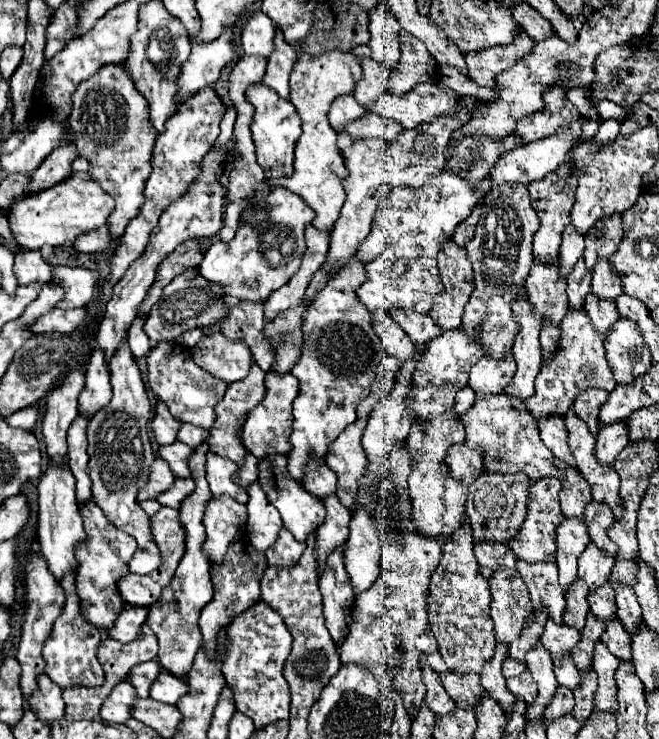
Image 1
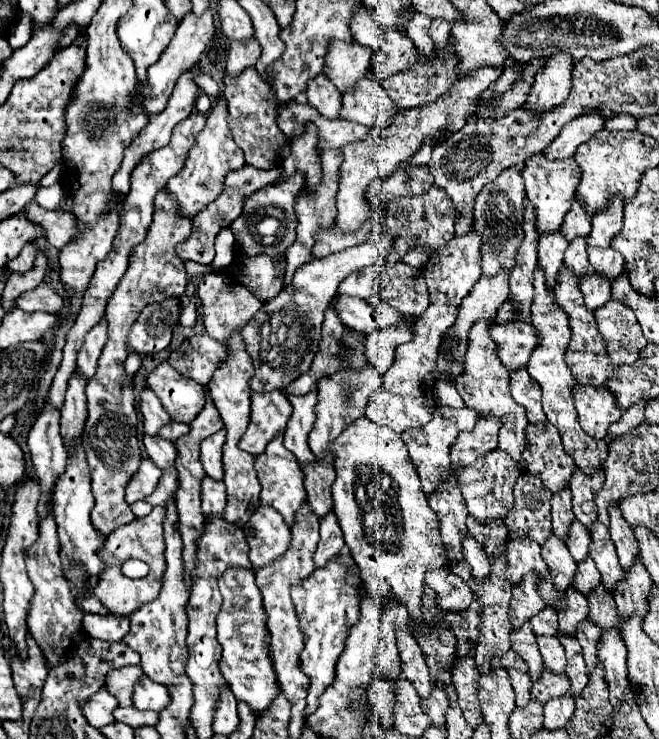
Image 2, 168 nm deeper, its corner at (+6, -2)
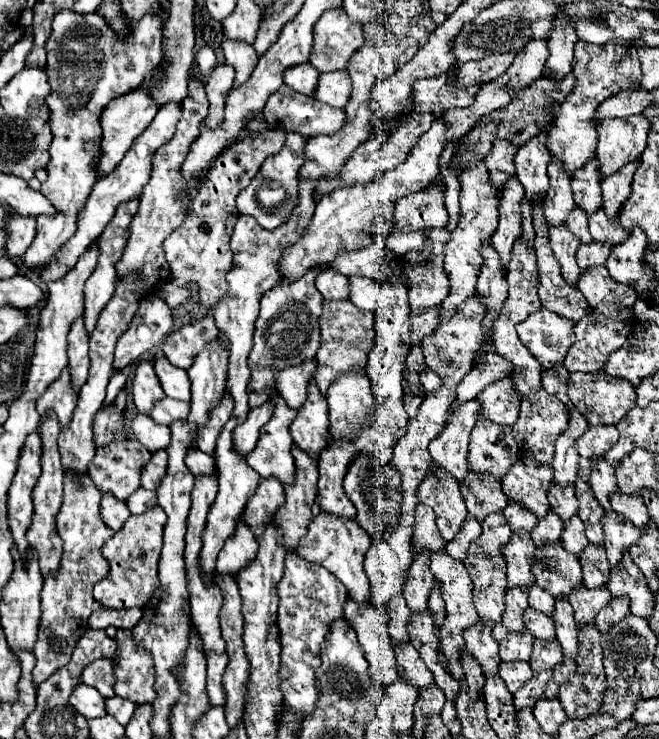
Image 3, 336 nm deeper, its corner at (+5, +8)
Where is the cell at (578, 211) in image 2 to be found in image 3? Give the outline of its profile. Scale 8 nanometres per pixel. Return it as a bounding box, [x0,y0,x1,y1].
[572,161,602,213]

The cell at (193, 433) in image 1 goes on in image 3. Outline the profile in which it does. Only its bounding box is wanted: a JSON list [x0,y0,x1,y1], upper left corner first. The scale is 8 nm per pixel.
[150,397,190,425]

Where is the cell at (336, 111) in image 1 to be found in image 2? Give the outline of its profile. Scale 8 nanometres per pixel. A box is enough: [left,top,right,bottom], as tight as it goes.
[305,75,341,119]

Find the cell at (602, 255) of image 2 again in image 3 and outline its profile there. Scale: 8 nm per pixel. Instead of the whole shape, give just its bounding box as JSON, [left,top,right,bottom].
[590,209,628,247]

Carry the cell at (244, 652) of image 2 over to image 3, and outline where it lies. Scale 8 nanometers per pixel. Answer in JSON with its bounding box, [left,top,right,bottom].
[216,519,258,577]

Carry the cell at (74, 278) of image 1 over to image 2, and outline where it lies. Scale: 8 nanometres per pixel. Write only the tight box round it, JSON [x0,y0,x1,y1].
[15,283,63,313]

